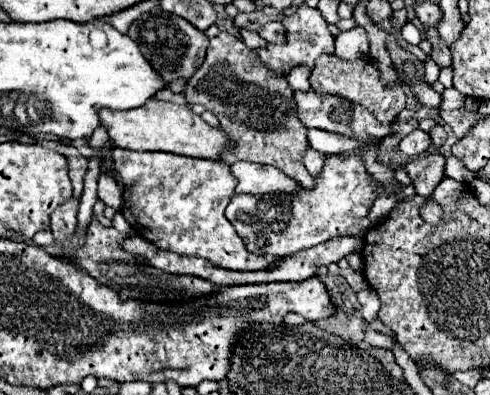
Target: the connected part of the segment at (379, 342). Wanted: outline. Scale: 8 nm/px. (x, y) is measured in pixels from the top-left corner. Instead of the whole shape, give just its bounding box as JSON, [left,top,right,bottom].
[364,321,402,350]

